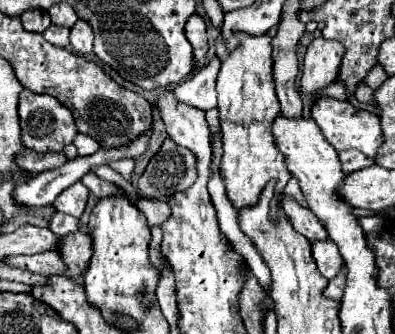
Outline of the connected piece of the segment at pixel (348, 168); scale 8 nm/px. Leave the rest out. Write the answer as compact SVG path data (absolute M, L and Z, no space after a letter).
M357 150L339 152L339 158L341 158L341 164L343 164L343 174L345 176L349 176L349 174L373 164L373 160L369 160L363 152L357 152Z

